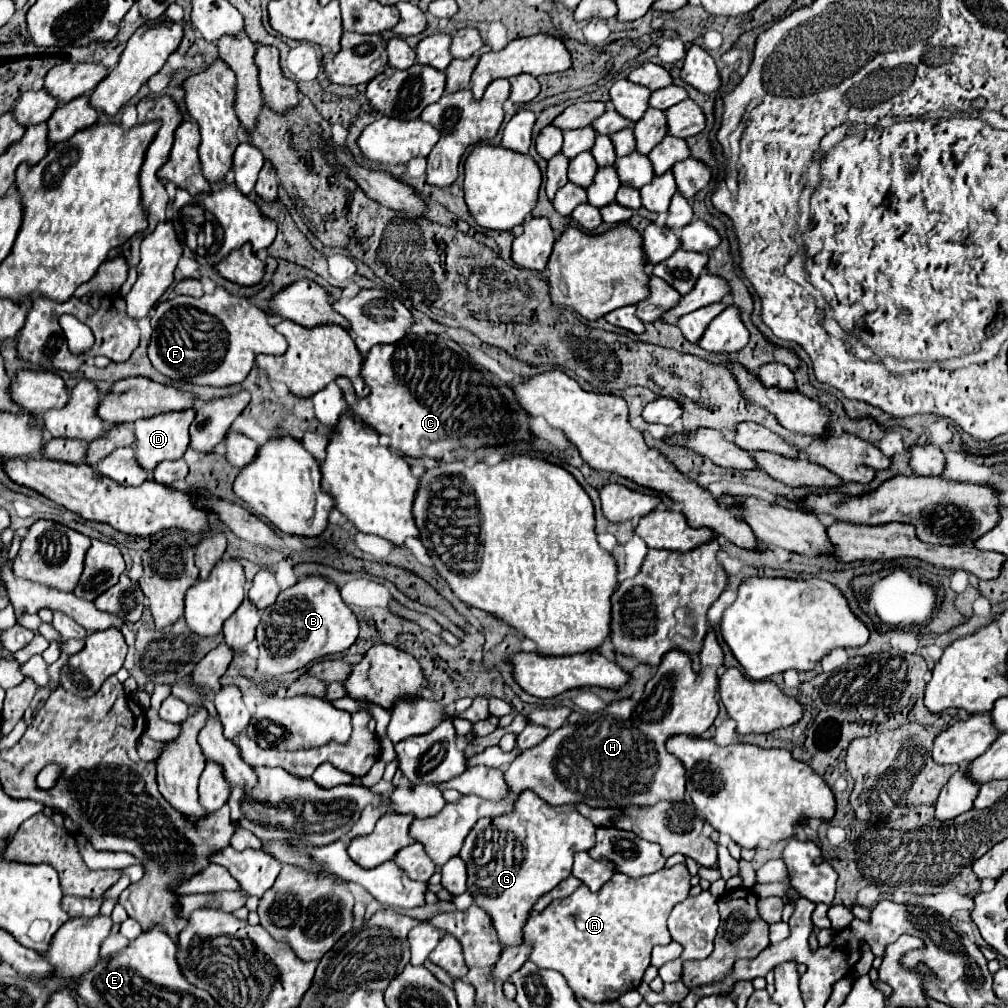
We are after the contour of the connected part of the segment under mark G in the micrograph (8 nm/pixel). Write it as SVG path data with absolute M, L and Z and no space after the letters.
M529 790L519 796L513 814L481 818L475 824L459 856L467 864L467 890L475 904L489 912L503 948L523 940L521 928L535 900L571 874L575 852L587 852L591 846L595 846L595 826L575 806L545 804Z

